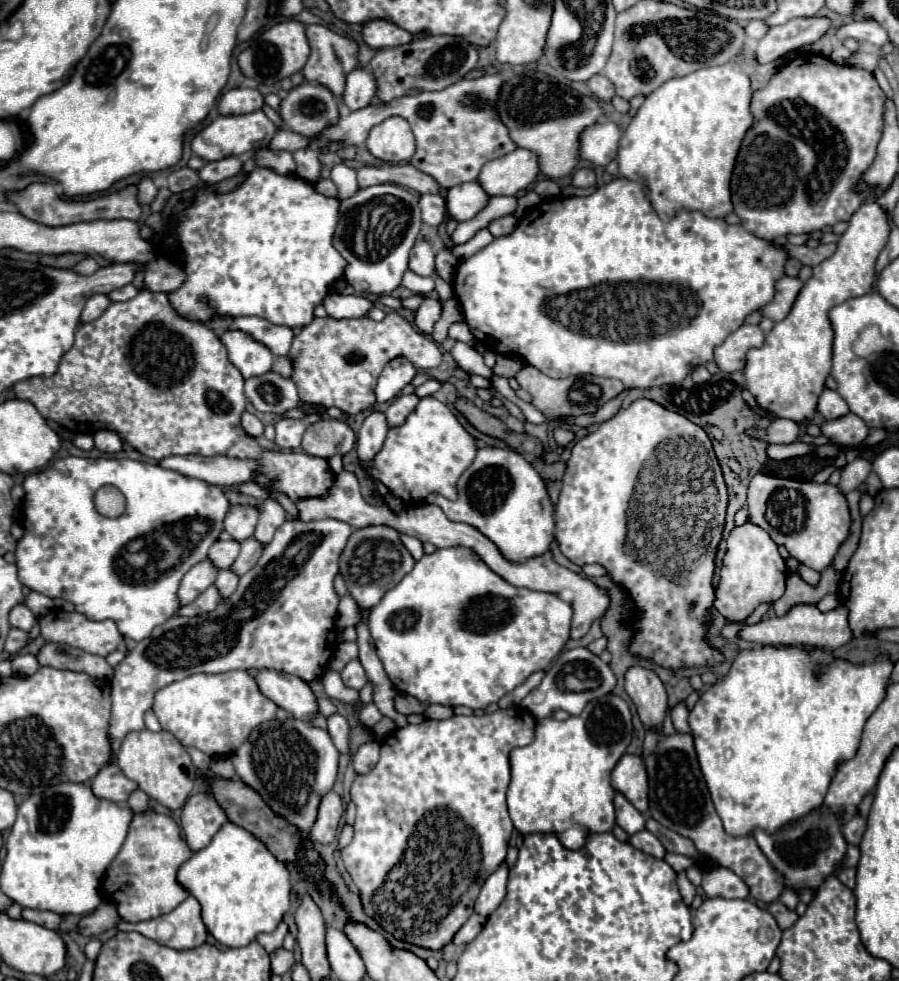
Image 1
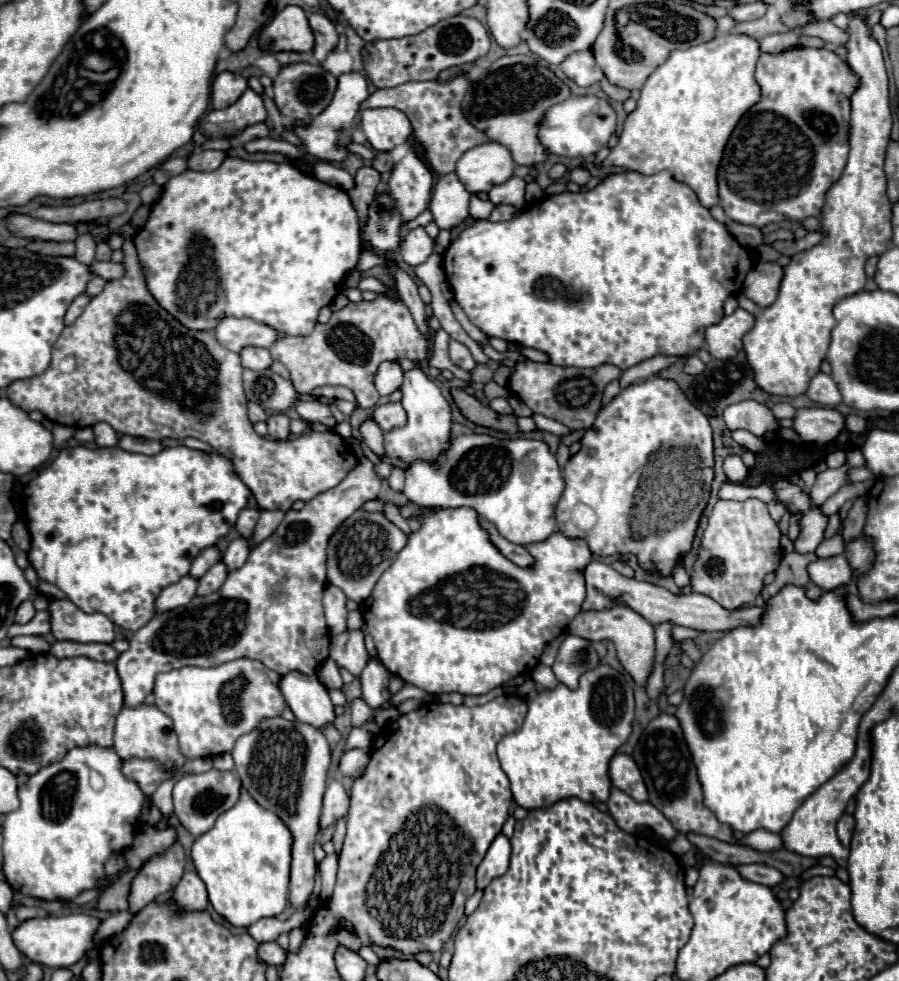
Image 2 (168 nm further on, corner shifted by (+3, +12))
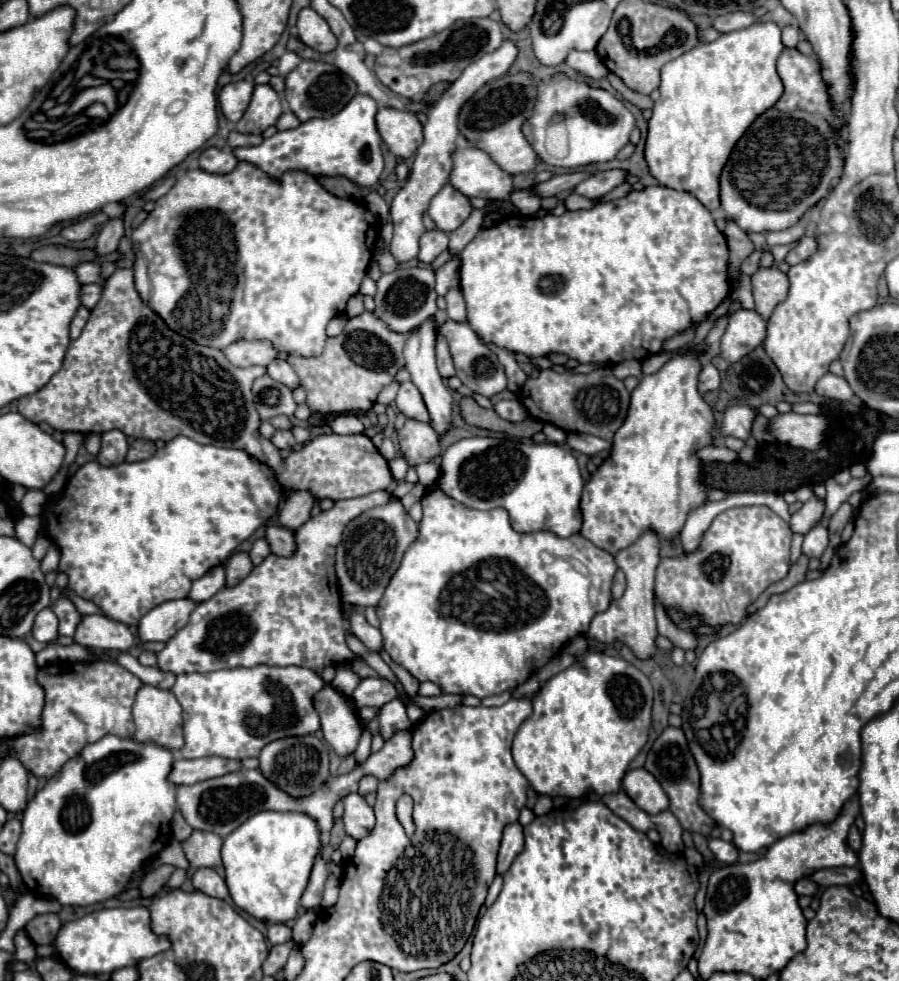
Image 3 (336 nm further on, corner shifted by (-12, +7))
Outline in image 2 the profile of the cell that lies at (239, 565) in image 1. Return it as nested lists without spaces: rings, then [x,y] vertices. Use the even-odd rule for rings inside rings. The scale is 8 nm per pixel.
[[[261,510],[261,518],[255,526],[255,534],[249,540],[249,544],[257,546],[261,540],[269,538],[275,532],[275,528],[281,524],[283,518],[285,518],[285,512],[281,512],[281,510]]]

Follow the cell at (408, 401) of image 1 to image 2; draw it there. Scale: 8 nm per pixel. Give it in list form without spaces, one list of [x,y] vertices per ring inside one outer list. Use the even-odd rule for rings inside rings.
[[[397,402],[397,404],[383,404],[383,406],[377,406],[375,408],[375,422],[379,424],[379,428],[383,432],[389,432],[393,428],[399,428],[399,426],[405,426],[407,422],[407,414],[403,410],[403,406]]]

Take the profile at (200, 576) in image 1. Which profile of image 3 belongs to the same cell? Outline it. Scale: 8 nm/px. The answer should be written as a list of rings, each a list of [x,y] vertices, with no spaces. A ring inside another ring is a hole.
[[[190,597],[164,601],[150,609],[138,625],[142,641],[168,641],[176,631],[180,631],[192,613],[196,603]]]

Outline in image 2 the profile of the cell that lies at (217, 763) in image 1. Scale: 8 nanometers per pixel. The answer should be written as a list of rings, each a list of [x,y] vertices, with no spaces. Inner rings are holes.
[[[241,790],[241,800],[227,812],[223,812],[215,826],[197,838],[193,844],[191,856],[197,874],[207,886],[209,902],[213,908],[229,920],[233,926],[249,926],[259,918],[279,916],[287,904],[287,886],[289,886],[289,864],[291,864],[291,844],[293,836],[285,822],[265,808],[261,808],[245,790]]]

